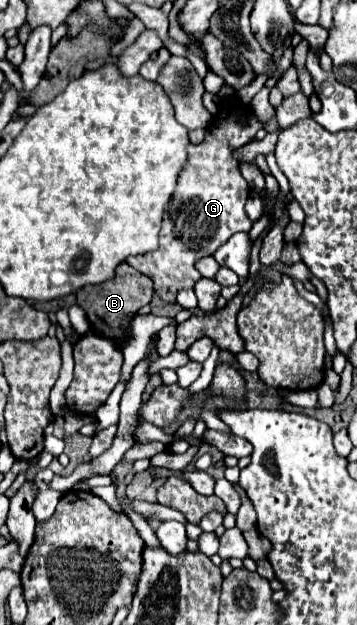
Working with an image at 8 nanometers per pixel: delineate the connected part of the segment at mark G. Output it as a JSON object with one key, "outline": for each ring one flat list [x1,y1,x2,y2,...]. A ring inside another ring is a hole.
{"outline":[[236,98,222,102,214,126,206,132,206,140,188,148,188,164,180,172,176,192,164,212,158,250,142,256,130,256,126,260,132,268,146,274,154,282,154,292,164,304,176,304,180,290,194,288,196,260,212,256,216,248,226,244,226,240,230,240,236,232,252,228,252,220,244,212,250,188,238,170,238,162,232,158,232,150,248,144,260,128,262,122,256,120,248,106],[240,114,248,118,248,126,238,124]]}

